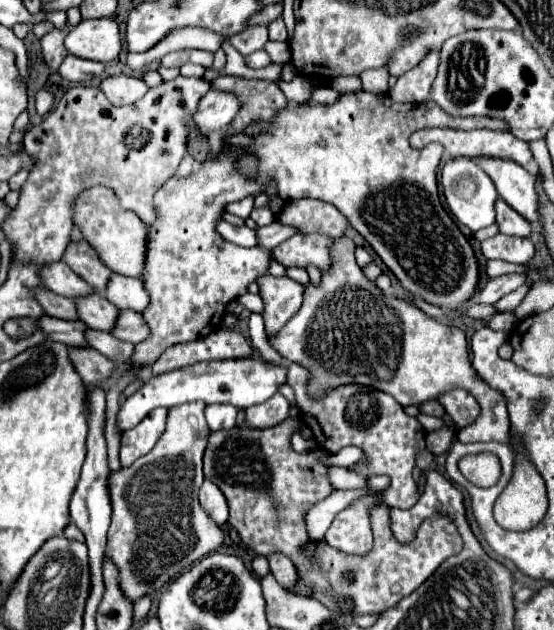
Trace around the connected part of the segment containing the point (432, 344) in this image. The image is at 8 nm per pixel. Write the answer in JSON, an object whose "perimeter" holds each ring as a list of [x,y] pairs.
{"perimeter":[[[345,236],[337,238],[337,266],[333,266],[329,274],[321,276],[321,286],[317,288],[313,284],[305,286],[305,298],[301,310],[287,322],[287,326],[281,330],[281,334],[277,334],[277,338],[269,338],[269,342],[279,350],[279,354],[285,360],[297,362],[311,370],[309,392],[313,396],[321,396],[325,388],[357,382],[391,394],[401,406],[419,406],[427,400],[437,400],[441,394],[449,390],[463,388],[481,402],[481,412],[475,422],[458,430],[459,441],[507,442],[511,430],[507,400],[503,392],[495,390],[487,382],[481,382],[481,378],[473,370],[469,362],[465,334],[455,326],[447,326],[429,318],[425,312],[421,312],[419,308],[415,308],[405,300],[397,298],[389,300],[387,296],[383,296],[381,290],[357,266],[353,250],[355,244],[349,238]]]}

